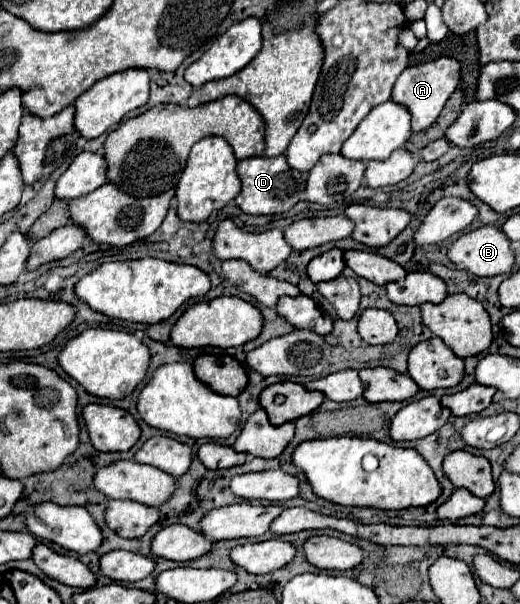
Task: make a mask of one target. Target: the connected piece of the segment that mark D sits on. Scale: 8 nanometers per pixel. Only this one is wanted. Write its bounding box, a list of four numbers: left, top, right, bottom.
[236,155,306,215]

